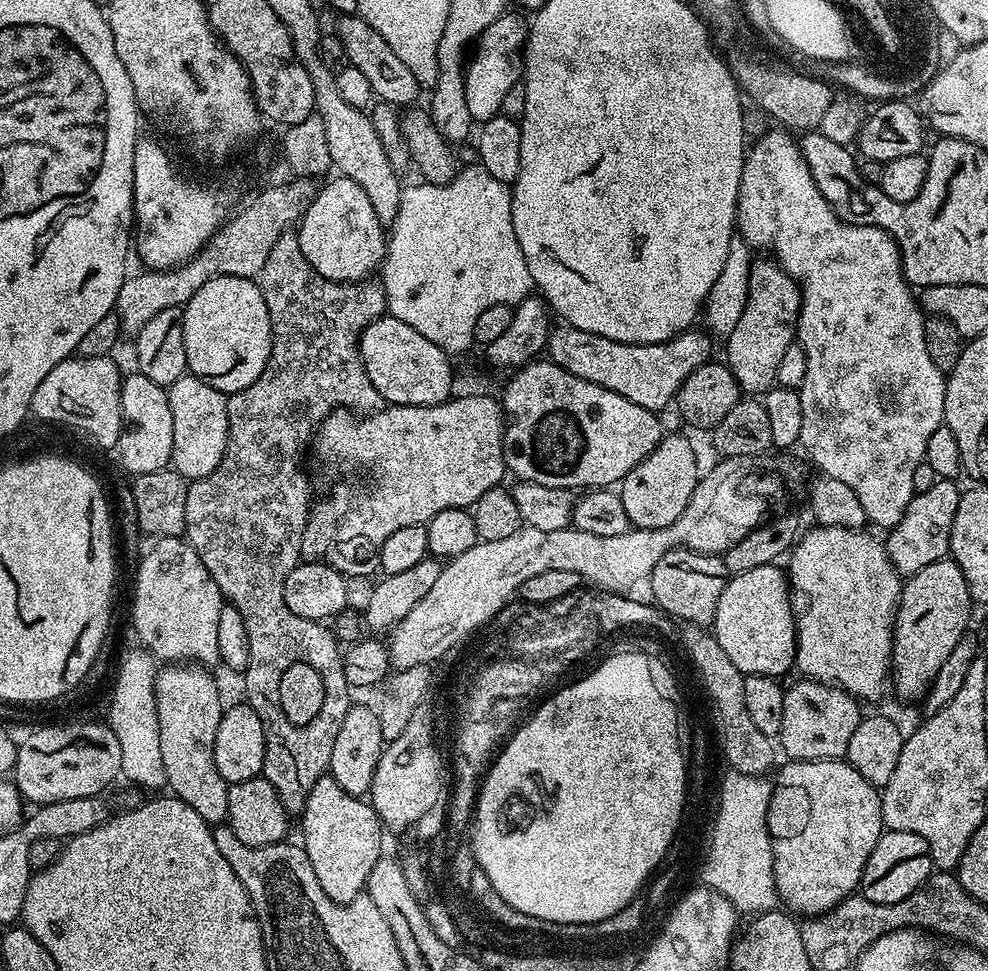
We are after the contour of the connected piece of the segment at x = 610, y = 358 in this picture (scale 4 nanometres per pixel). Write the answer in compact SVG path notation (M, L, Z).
M561 323L559 327L553 327L548 336L547 359L577 378L586 378L594 386L606 386L606 390L614 390L614 394L622 394L622 398L630 398L630 402L657 414L675 401L682 382L698 366L709 363L712 352L713 341L704 330L679 332L673 340L657 344L623 344L598 334L586 334L586 330L571 328L569 324Z

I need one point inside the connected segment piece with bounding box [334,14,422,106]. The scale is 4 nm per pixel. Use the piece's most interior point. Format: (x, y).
(364, 49)

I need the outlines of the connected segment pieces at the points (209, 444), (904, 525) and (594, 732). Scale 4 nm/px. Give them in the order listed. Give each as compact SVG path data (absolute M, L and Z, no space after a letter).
M191 374L178 378L166 391L174 418L171 467L188 482L214 474L228 449L228 396Z
M937 479L930 490L925 493L913 495L912 501L906 506L906 514L887 533L888 540L883 541L883 546L888 551L890 562L895 566L901 577L913 576L918 570L930 566L930 562L938 562L949 555L950 530L954 526L954 514L958 514L958 502L960 501L961 489L956 480Z
M632 652L629 656L616 656L616 660L608 660L608 664L604 664L604 668L600 668L600 672L596 672L596 676L592 676L592 680L584 680L584 684L576 684L576 688L568 688L568 692L560 692L560 696L556 696L556 700L552 700L552 704L548 704L548 708L544 708L544 712L540 712L540 716L536 716L536 720L532 720L532 724L528 724L528 728L524 728L524 732L520 732L520 736L516 736L516 740L512 740L512 748L508 748L508 753L506 753L504 760L500 760L500 764L496 764L494 779L488 780L486 795L475 804L474 823L470 828L470 836L471 839L478 842L476 852L479 852L480 864L484 864L484 868L488 869L484 880L492 884L496 893L507 904L514 906L514 910L548 923L558 923L560 925L602 922L603 919L609 918L610 915L618 914L632 900L637 899L641 895L640 887L649 883L650 879L646 876L648 868L656 865L656 860L660 860L664 853L664 844L670 843L672 830L676 828L676 819L680 816L680 795L683 793L688 794L690 790L690 768L686 763L686 750L678 742L678 720L680 716L681 713L677 708L664 704L664 700L660 700L660 696L656 696L656 688L652 688L652 680L648 680L648 664L644 664L644 660L640 660L640 652Z

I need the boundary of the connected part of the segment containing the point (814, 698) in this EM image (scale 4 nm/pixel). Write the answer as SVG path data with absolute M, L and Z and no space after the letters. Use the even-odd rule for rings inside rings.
M807 678L797 679L797 684L788 684L784 693L784 705L782 706L782 730L778 737L779 747L782 749L783 755L788 760L838 760L848 755L848 747L850 746L850 737L853 736L854 730L858 730L858 722L862 719L861 701L857 697L852 696L842 689L836 688L833 684L824 684L821 680L809 680Z

